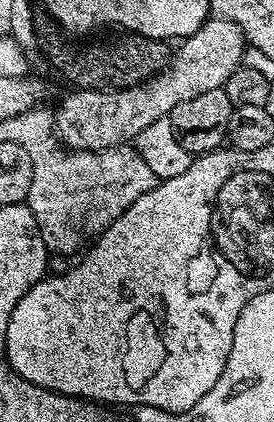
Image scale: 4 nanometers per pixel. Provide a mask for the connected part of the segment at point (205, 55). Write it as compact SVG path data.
M209 17L200 28L183 40L180 52L173 54L168 60L168 66L164 70L139 83L137 87L118 87L106 91L90 91L87 89L69 90L69 95L61 101L60 107L55 108L55 132L56 138L65 147L74 151L101 151L107 147L119 147L135 140L142 129L151 125L159 118L169 117L171 110L176 105L191 98L199 97L212 89L223 88L224 82L234 73L236 67L244 61L244 49L246 40L242 29L234 25L234 21L226 21Z

